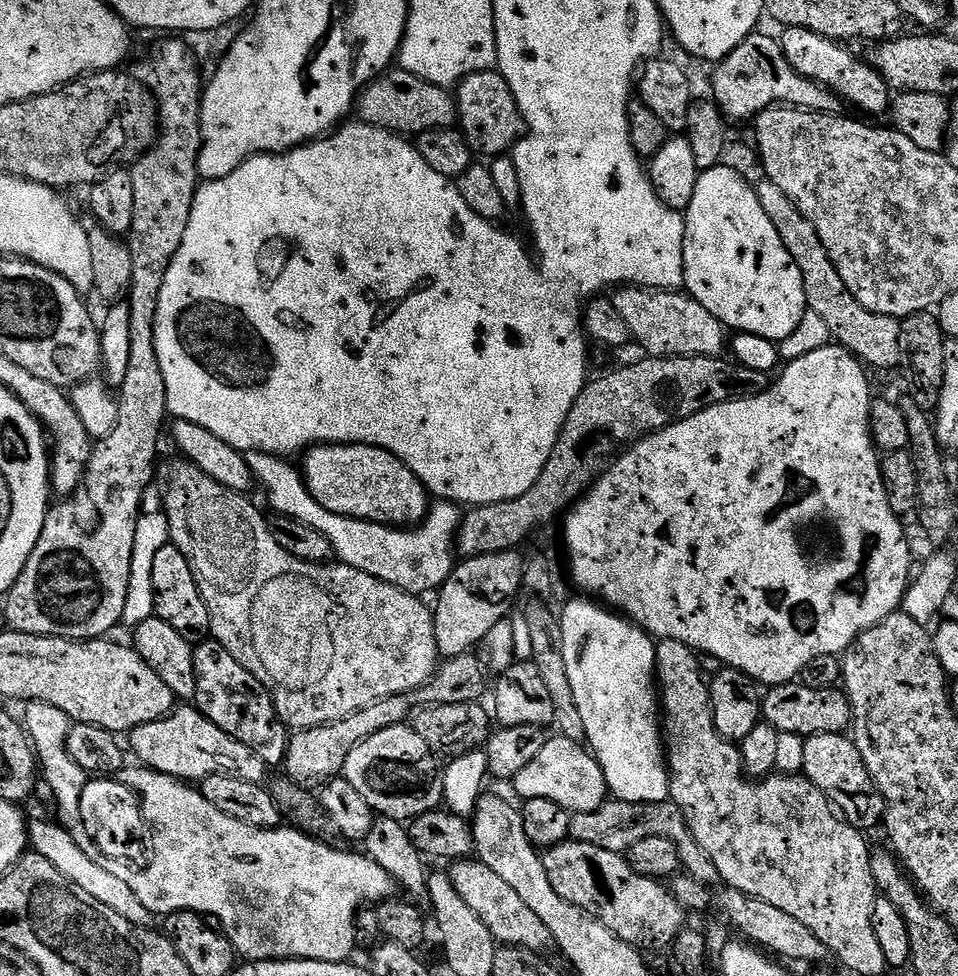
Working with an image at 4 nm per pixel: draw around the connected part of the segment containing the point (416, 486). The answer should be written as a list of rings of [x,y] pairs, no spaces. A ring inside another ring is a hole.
[[[318,444],[303,453],[302,475],[317,505],[352,522],[415,526],[428,514],[430,493],[394,454],[372,444]]]

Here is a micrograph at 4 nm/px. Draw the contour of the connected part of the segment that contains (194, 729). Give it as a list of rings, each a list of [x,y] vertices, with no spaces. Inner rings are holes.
[[[192,706],[177,707],[160,720],[133,728],[130,739],[132,752],[140,759],[137,761],[143,767],[174,776],[181,782],[202,782],[208,776],[233,776],[239,780],[246,780],[251,776],[257,782],[265,779],[263,776],[266,765],[254,759],[249,748],[218,730],[205,718],[203,712]],[[251,768],[252,772],[248,772]]]

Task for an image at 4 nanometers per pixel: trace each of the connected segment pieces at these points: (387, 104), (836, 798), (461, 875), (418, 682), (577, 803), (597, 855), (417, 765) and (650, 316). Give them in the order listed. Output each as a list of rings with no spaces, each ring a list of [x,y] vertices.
[[[389,70],[377,76],[358,97],[359,119],[372,128],[395,132],[397,136],[418,138],[423,132],[443,132],[457,127],[455,95],[447,88],[427,84],[403,70]]]
[[[818,734],[809,736],[804,741],[805,764],[803,775],[809,782],[822,790],[824,797],[832,803],[833,808],[854,828],[869,830],[884,819],[884,797],[876,789],[876,784],[868,776],[866,766],[862,762],[862,754],[858,754],[855,740],[841,734]]]
[[[469,858],[455,861],[449,868],[452,869],[447,869],[446,875],[454,890],[458,890],[458,898],[462,898],[462,902],[466,902],[466,906],[478,914],[482,926],[486,926],[497,945],[524,948],[530,954],[553,951],[554,941],[550,930],[546,930],[546,922],[542,922],[542,918],[538,918],[538,914],[534,914],[534,910],[530,910],[522,898],[518,898],[517,892],[503,878],[498,878],[494,870],[490,870],[490,866],[478,858]]]
[[[195,470],[180,472],[172,480],[172,485],[163,493],[162,513],[169,522],[169,541],[175,546],[182,557],[186,568],[192,572],[194,582],[206,602],[208,611],[207,631],[212,632],[211,639],[223,646],[228,653],[247,670],[256,680],[257,685],[270,697],[276,707],[276,717],[281,724],[292,730],[306,728],[321,728],[324,724],[337,724],[342,718],[354,714],[363,708],[369,708],[374,702],[391,696],[402,696],[405,692],[412,692],[423,684],[429,683],[436,674],[438,667],[438,653],[436,650],[436,627],[432,621],[434,612],[420,601],[419,595],[404,592],[392,584],[382,582],[365,572],[359,572],[349,564],[337,563],[332,566],[307,564],[305,560],[294,558],[278,542],[274,542],[269,521],[248,501],[247,495],[230,492],[226,486],[215,484],[209,476],[202,476]]]
[[[559,734],[545,739],[542,751],[534,757],[530,766],[518,770],[514,787],[521,801],[546,799],[569,814],[593,812],[609,799],[608,783],[604,771],[595,756],[581,741],[571,740]]]
[[[565,842],[547,849],[542,859],[544,869],[546,869],[546,878],[550,878],[550,886],[554,886],[554,894],[558,894],[558,898],[581,908],[585,916],[592,916],[602,921],[615,936],[622,938],[622,942],[641,950],[664,947],[667,949],[675,944],[680,933],[685,931],[686,909],[661,881],[650,880],[633,871],[621,853],[602,850],[598,846],[589,844]]]
[[[407,723],[394,726],[390,730],[382,730],[374,734],[374,738],[366,738],[366,742],[354,746],[354,750],[350,750],[346,758],[342,776],[362,796],[373,813],[379,814],[385,820],[411,822],[422,814],[437,811],[444,798],[441,761],[436,753],[430,750],[430,746],[422,742],[415,727]]]
[[[620,286],[611,293],[614,310],[624,319],[629,337],[637,340],[648,356],[712,356],[719,357],[724,348],[726,329],[720,321],[680,290],[653,290]]]

